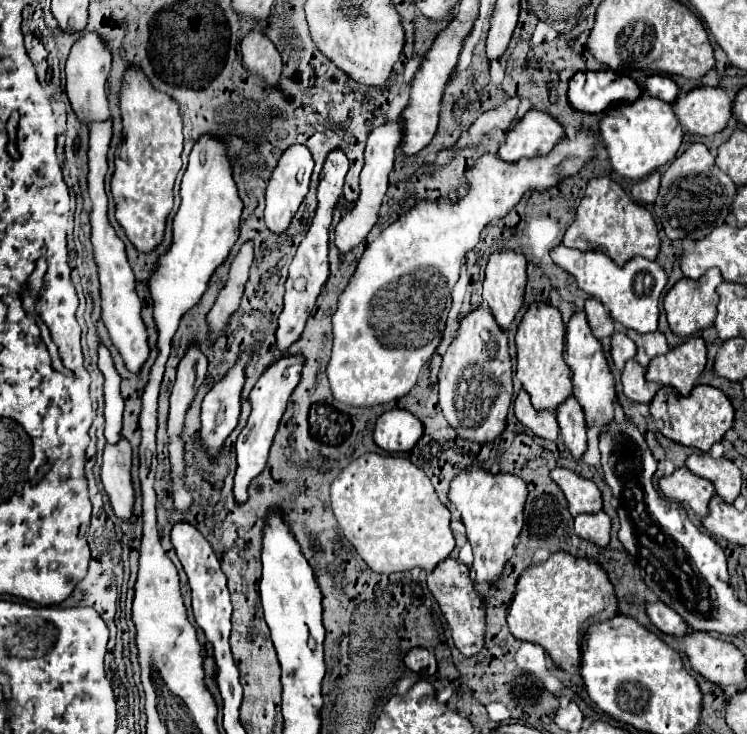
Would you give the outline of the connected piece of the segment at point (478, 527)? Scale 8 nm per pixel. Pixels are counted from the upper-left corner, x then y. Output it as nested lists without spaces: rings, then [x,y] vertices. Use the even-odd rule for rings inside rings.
[[[470,467],[458,473],[450,483],[448,499],[460,511],[462,523],[466,527],[468,541],[474,551],[472,569],[476,573],[476,583],[496,583],[508,563],[508,555],[514,549],[516,537],[524,525],[524,501],[526,483],[516,475],[492,475],[480,467]]]

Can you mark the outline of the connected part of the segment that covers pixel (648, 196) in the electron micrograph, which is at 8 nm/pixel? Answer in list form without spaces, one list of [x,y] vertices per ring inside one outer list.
[[[654,171],[648,177],[644,177],[632,185],[632,199],[638,203],[644,203],[644,205],[654,203],[656,195],[658,195],[658,185],[660,185],[660,173]]]

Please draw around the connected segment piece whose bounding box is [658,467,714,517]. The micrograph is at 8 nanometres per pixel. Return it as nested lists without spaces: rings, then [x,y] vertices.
[[[686,467],[676,469],[668,477],[662,477],[658,481],[658,487],[670,501],[688,505],[696,515],[706,517],[710,513],[708,503],[714,495],[714,485],[708,479],[690,473]]]

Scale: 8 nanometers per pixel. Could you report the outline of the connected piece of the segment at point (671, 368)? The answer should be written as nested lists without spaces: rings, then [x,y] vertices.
[[[690,337],[666,355],[654,357],[646,369],[646,379],[658,385],[670,385],[682,395],[690,395],[694,383],[706,367],[706,343],[702,337]]]

